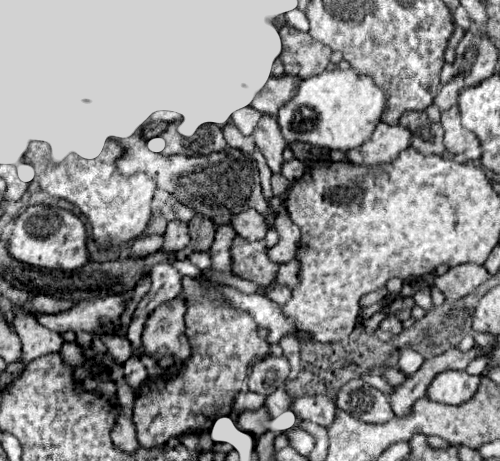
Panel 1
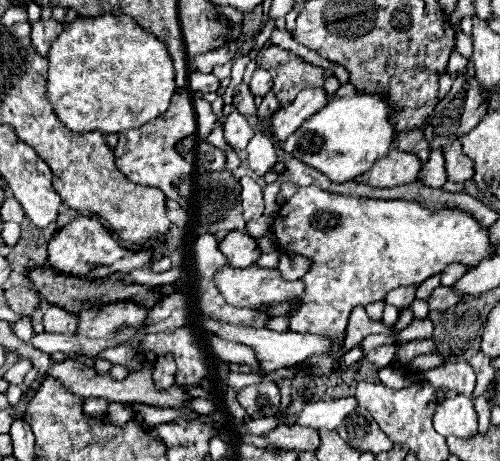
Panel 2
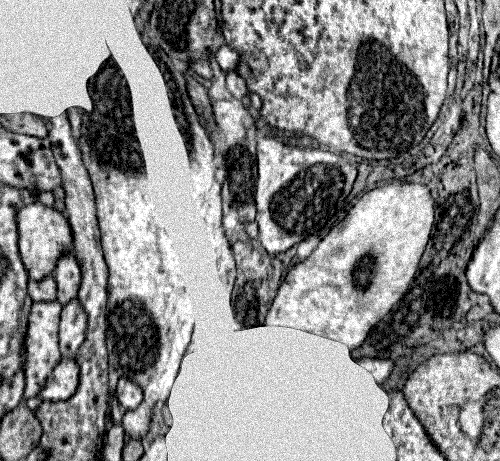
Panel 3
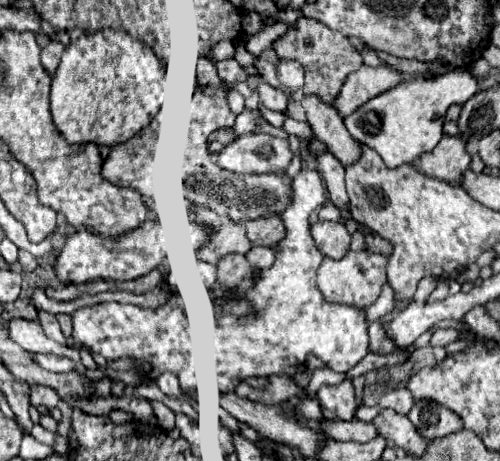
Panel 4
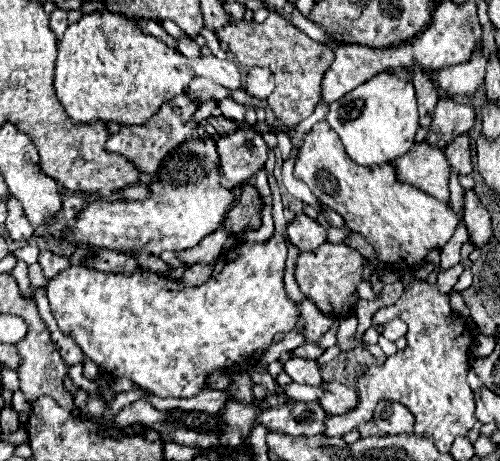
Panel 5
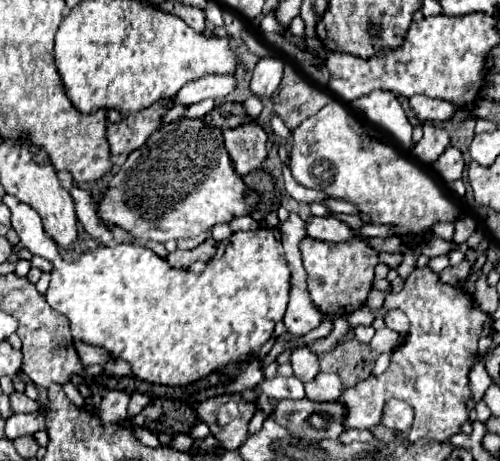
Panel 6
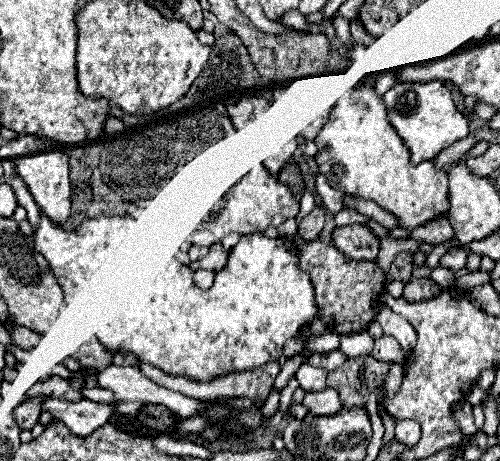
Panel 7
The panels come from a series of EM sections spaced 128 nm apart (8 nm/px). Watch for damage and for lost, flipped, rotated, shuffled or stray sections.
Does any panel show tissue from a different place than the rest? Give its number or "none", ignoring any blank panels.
3

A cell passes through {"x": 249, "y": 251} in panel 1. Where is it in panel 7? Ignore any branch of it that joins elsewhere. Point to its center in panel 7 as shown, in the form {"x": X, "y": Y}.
{"x": 348, "y": 294}

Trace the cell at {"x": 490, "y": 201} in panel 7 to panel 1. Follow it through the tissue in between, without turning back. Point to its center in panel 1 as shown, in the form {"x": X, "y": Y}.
{"x": 387, "y": 141}

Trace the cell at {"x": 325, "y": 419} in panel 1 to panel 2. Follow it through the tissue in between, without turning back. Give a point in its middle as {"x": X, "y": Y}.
{"x": 292, "y": 437}

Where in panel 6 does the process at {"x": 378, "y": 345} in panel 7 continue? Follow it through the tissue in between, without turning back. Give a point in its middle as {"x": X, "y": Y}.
{"x": 387, "y": 342}

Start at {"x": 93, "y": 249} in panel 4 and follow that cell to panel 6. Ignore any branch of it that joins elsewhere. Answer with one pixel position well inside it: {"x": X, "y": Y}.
{"x": 183, "y": 183}

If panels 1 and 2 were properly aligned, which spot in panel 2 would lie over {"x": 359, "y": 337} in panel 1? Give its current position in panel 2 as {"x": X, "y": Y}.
{"x": 355, "y": 362}

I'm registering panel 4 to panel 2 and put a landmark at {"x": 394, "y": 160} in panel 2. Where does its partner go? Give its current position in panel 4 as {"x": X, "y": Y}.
{"x": 437, "y": 144}

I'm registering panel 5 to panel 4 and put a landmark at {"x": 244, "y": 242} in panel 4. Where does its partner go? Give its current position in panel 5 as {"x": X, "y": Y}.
{"x": 218, "y": 238}

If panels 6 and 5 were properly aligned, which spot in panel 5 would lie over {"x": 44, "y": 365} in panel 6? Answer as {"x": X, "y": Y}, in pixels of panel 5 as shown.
{"x": 35, "y": 377}

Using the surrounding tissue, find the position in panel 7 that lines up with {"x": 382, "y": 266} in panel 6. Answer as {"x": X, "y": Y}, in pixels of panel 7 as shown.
{"x": 388, "y": 278}

